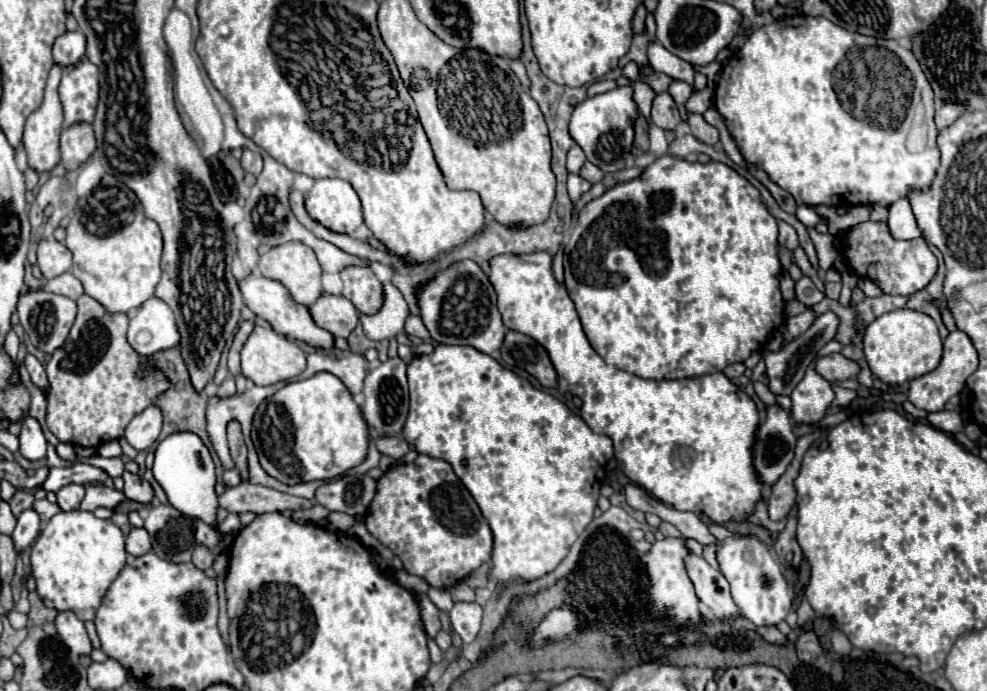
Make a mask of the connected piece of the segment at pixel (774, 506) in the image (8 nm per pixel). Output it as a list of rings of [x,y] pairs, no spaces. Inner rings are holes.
[[[802,436],[796,444],[796,456],[790,462],[788,470],[770,486],[770,496],[768,496],[768,512],[770,512],[770,520],[780,520],[784,516],[788,516],[790,508],[794,506],[794,478],[798,476],[800,464],[802,464],[802,456],[808,450],[808,446],[812,444],[812,440],[808,436]]]

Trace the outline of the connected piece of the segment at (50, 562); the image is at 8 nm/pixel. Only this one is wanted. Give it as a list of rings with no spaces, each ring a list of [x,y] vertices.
[[[74,510],[56,514],[32,546],[32,576],[44,606],[58,612],[74,612],[82,622],[94,620],[110,582],[126,564],[124,534],[112,520],[100,520],[92,512]]]

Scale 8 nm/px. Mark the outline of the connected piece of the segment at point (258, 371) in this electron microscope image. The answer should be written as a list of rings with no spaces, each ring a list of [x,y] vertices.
[[[258,322],[242,348],[242,374],[250,378],[258,386],[270,386],[276,382],[284,382],[296,378],[306,368],[306,354],[300,346],[290,342],[288,338],[276,334],[268,324]]]

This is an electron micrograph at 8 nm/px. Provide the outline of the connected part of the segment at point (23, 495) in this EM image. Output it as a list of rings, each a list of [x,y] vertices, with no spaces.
[[[18,490],[12,498],[10,498],[10,508],[12,508],[12,514],[18,518],[24,510],[32,508],[34,504],[34,494],[30,490]]]

